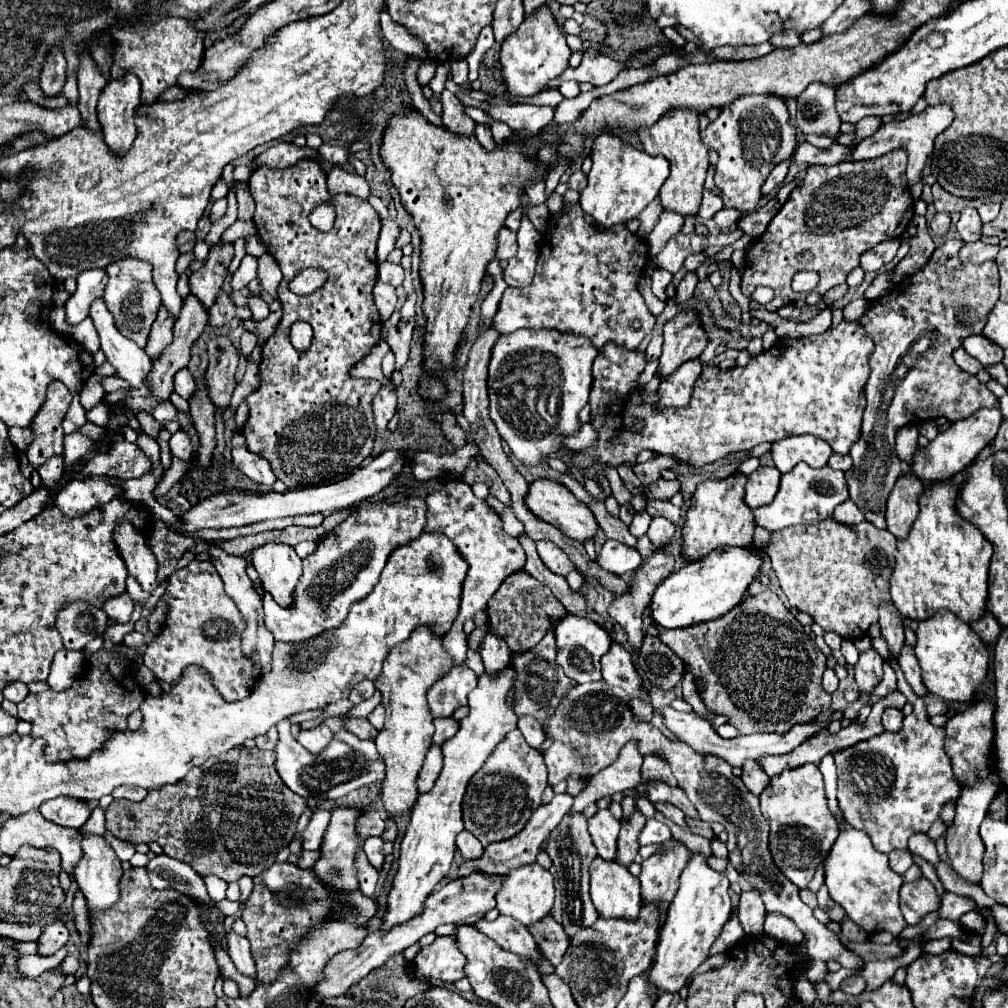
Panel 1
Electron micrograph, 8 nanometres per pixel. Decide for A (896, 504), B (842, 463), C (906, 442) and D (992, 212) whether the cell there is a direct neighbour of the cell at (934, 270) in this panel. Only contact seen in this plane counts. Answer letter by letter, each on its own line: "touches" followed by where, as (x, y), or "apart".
A: touches (887, 500)
B: touches (852, 463)
C: touches (894, 441)
D: apart

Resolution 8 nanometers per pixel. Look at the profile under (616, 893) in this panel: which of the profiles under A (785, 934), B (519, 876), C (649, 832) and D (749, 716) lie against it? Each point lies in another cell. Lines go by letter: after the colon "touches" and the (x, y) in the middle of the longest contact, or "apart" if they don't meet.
A: apart
B: apart
C: apart
D: apart

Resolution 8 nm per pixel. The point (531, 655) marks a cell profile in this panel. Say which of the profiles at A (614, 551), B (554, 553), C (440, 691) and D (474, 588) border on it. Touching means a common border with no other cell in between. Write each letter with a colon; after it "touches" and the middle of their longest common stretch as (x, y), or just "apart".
A: apart
B: apart
C: apart
D: apart

